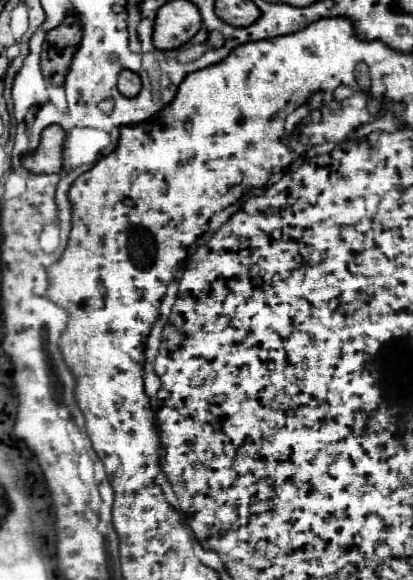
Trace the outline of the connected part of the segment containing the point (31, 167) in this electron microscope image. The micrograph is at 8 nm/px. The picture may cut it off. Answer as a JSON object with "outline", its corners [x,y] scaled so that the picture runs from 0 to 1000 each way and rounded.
{"outline":[[[116,216],[102,226],[102,240],[87,260],[48,271],[53,284],[77,298],[126,298],[136,295],[136,281],[145,281],[145,264],[155,250],[155,222],[145,216]]]}

